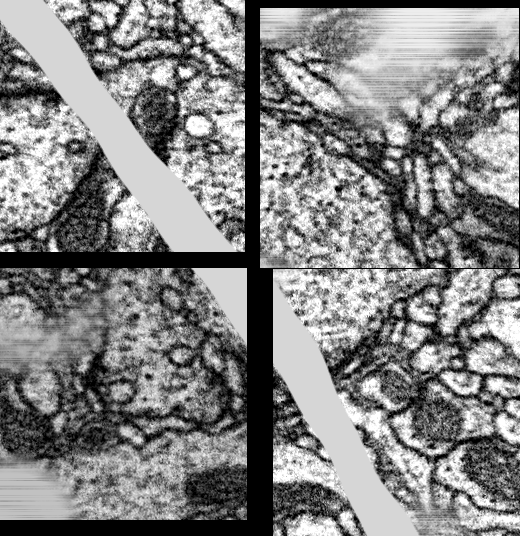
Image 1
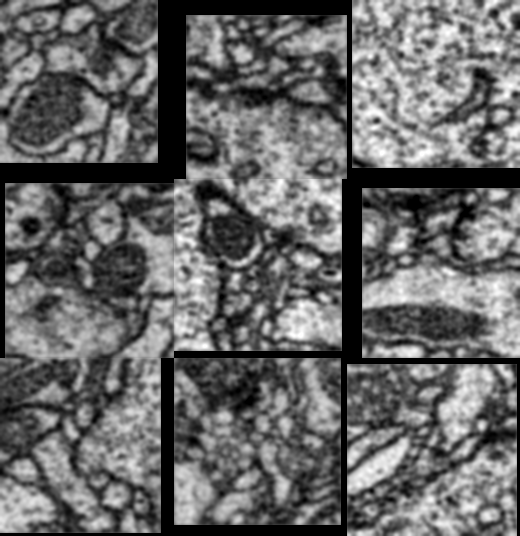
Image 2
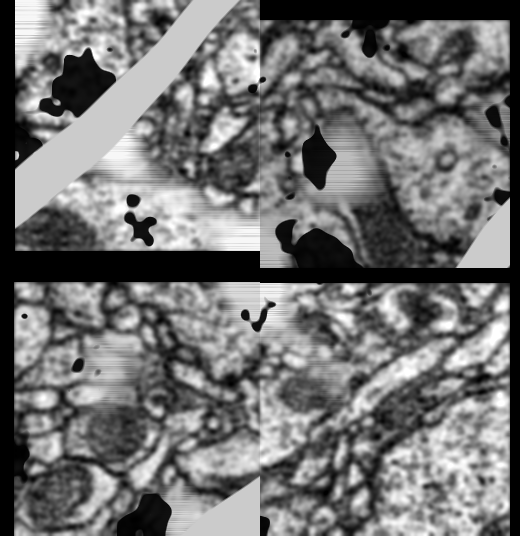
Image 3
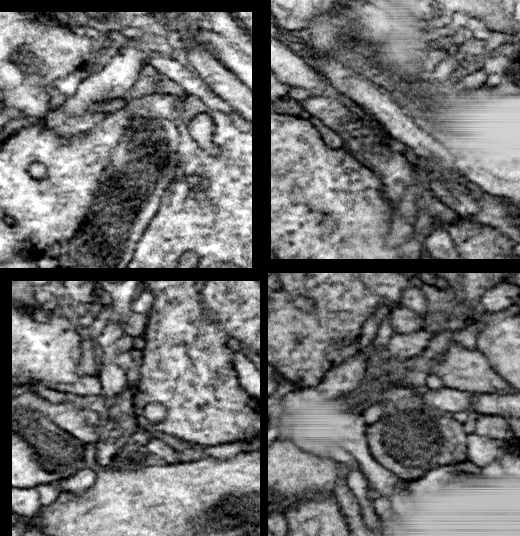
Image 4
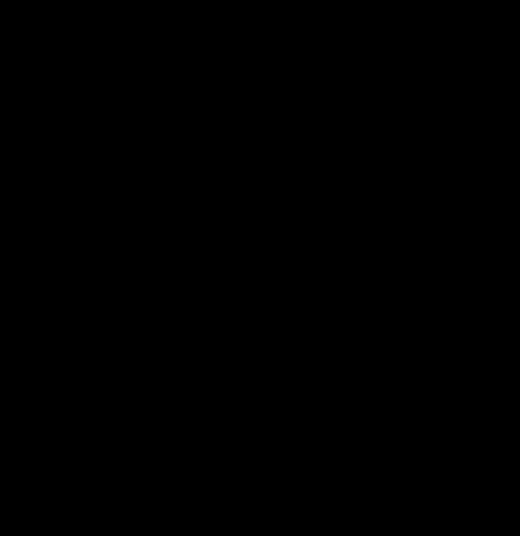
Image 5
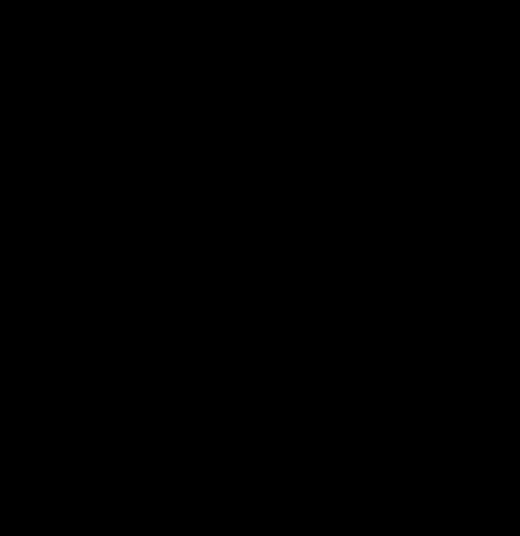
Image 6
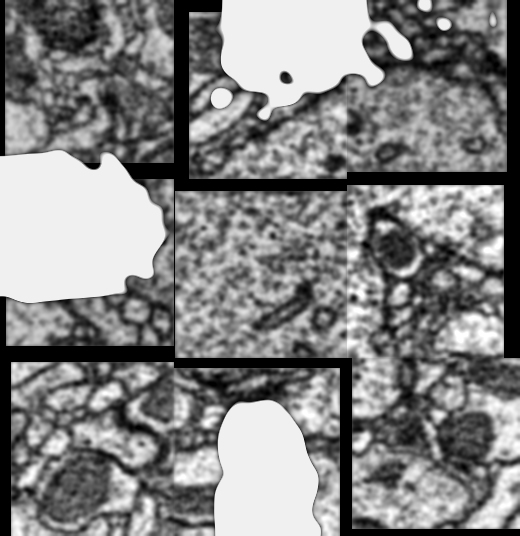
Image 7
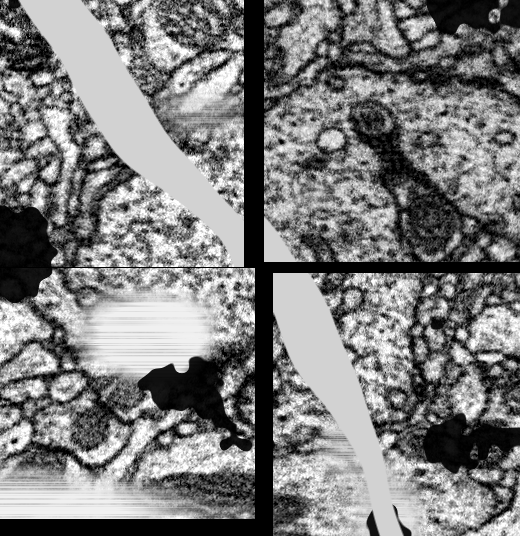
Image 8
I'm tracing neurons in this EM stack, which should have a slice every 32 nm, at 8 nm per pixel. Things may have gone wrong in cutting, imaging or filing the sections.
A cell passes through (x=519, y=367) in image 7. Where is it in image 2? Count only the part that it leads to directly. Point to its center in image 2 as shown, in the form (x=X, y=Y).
(x=152, y=258)

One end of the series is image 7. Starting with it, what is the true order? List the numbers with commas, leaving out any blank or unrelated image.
7, 2, 8, 1, 3, 4

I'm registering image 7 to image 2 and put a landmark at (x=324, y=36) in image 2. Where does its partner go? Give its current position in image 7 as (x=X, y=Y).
(x=472, y=14)

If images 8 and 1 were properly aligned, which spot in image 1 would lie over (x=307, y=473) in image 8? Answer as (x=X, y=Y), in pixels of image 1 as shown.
(x=187, y=452)

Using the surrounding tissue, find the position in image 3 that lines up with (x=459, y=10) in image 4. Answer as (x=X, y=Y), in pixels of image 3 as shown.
(x=310, y=293)

